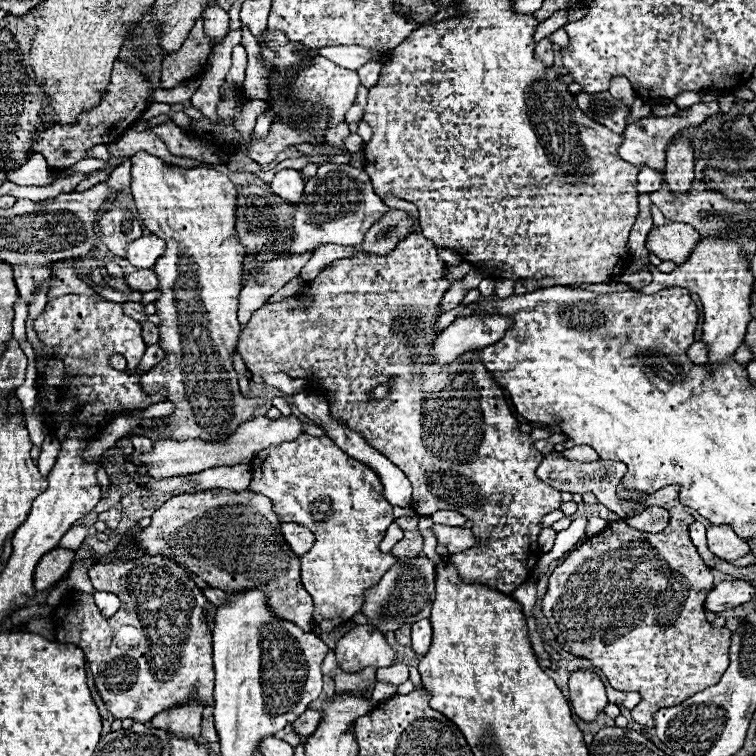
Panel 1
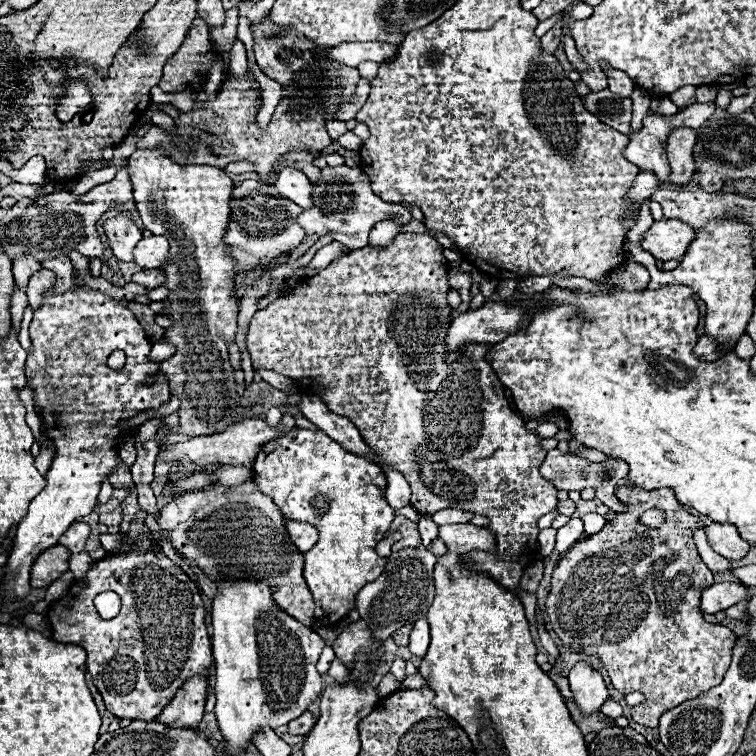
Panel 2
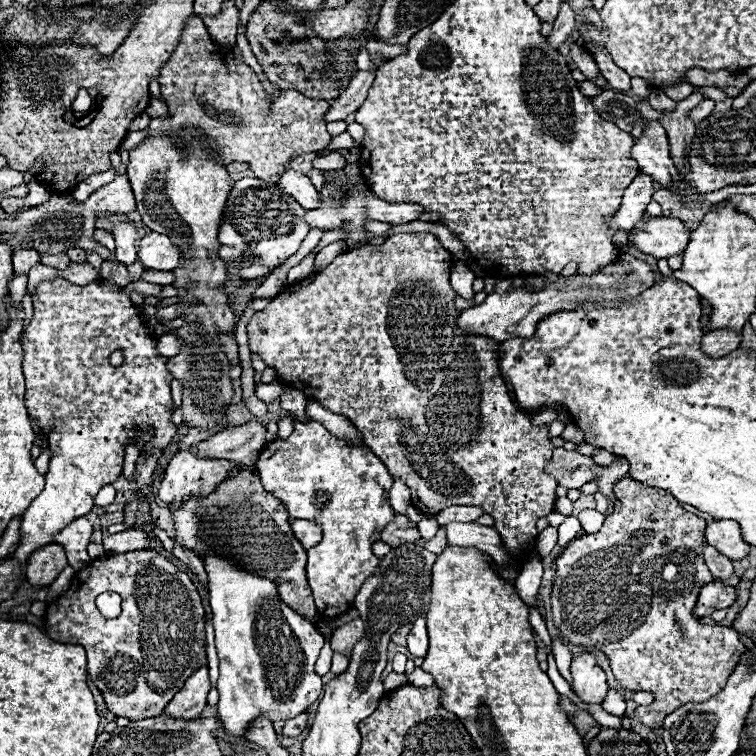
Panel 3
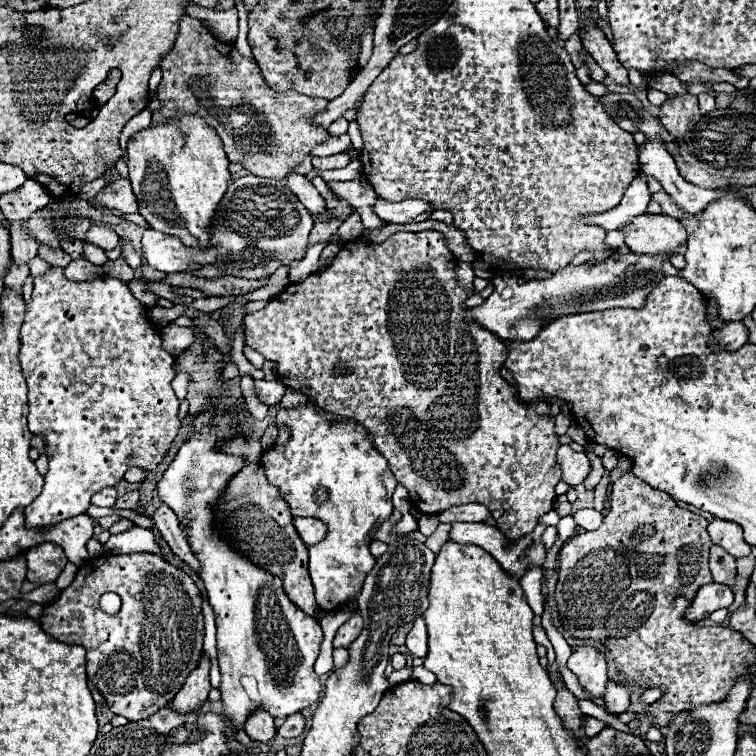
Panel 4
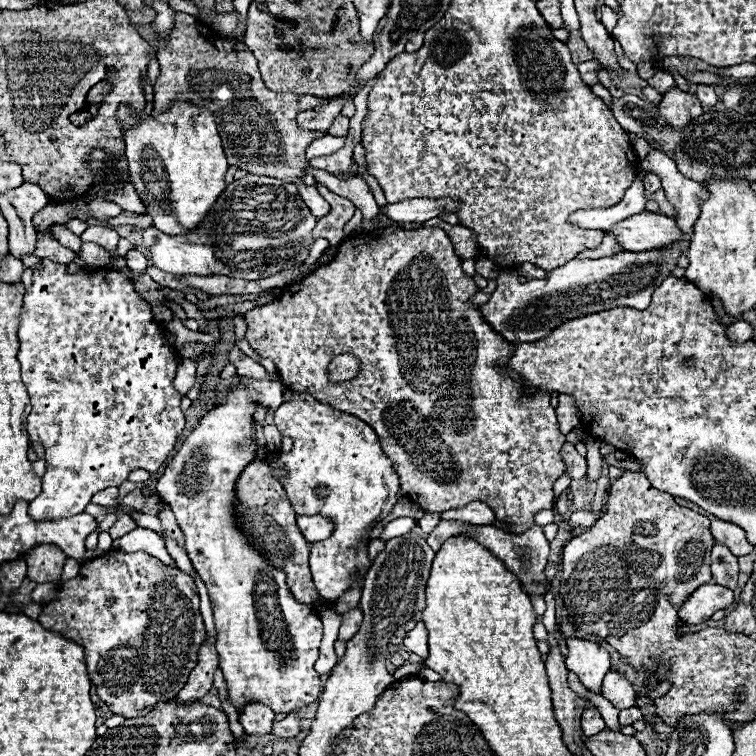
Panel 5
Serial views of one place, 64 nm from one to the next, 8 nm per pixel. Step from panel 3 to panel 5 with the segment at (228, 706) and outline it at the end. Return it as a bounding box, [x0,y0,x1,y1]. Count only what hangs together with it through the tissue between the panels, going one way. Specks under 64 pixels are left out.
[156,376,322,714]

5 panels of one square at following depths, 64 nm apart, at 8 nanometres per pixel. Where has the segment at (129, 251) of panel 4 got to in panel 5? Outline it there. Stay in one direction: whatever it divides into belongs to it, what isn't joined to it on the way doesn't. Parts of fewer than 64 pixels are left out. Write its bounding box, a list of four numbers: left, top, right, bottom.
[124,250,148,274]

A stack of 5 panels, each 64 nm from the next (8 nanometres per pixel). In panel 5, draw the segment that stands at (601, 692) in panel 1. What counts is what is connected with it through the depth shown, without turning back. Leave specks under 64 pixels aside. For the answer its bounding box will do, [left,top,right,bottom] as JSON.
[566,638,610,692]

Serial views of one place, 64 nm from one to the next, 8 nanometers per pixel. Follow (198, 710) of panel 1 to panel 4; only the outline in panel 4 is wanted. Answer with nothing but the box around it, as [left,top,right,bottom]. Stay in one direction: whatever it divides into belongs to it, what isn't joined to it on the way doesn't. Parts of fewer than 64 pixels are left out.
[170,654,212,712]

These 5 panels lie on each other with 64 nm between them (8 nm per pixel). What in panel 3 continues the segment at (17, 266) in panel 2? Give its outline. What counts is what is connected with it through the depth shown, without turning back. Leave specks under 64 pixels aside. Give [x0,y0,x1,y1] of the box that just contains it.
[12,246,40,272]

